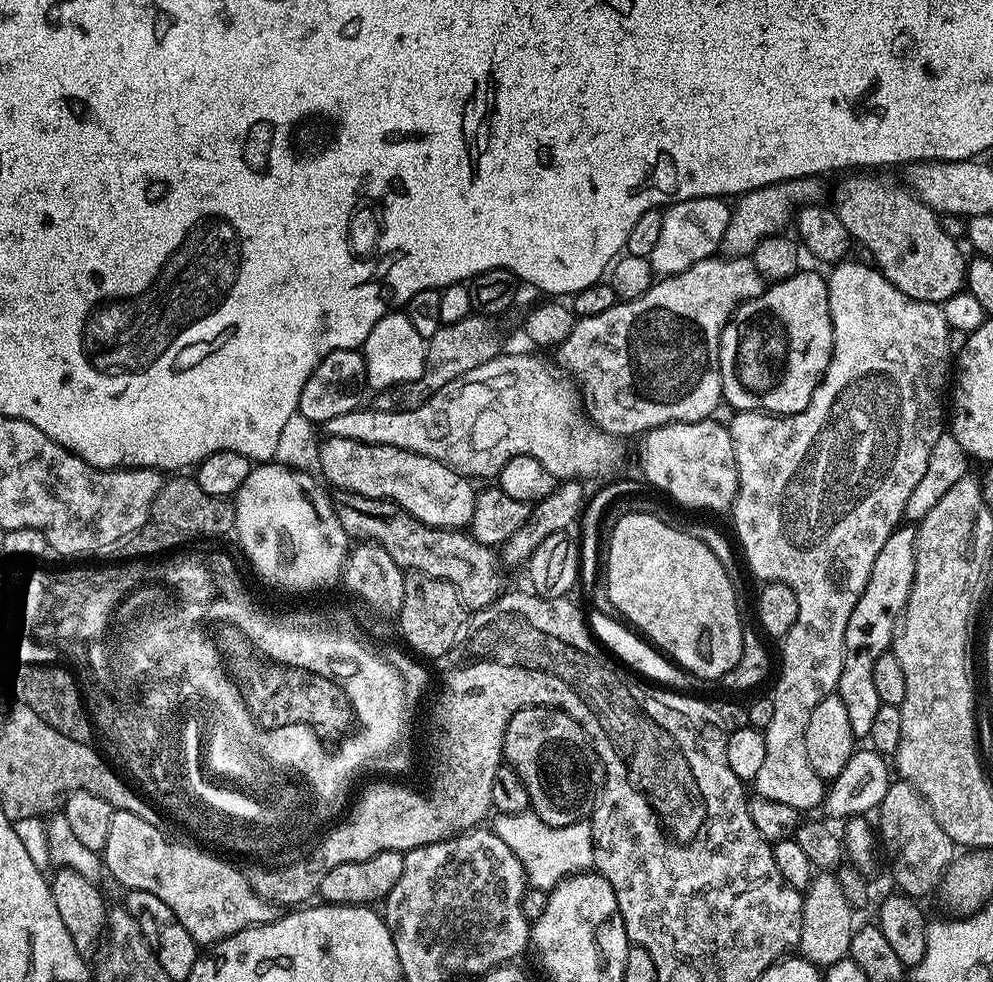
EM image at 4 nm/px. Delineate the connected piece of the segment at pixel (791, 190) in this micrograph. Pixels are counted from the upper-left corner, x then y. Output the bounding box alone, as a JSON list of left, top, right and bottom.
[723,176,821,257]

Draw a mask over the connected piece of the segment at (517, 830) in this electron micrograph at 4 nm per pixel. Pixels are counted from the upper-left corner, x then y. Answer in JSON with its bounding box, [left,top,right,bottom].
[492,812,593,891]

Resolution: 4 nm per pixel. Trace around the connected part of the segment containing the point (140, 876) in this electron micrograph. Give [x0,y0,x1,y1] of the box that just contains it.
[102,811,277,946]

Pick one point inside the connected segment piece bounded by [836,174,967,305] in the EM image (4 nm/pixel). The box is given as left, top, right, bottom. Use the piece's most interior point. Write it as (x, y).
(910, 249)

